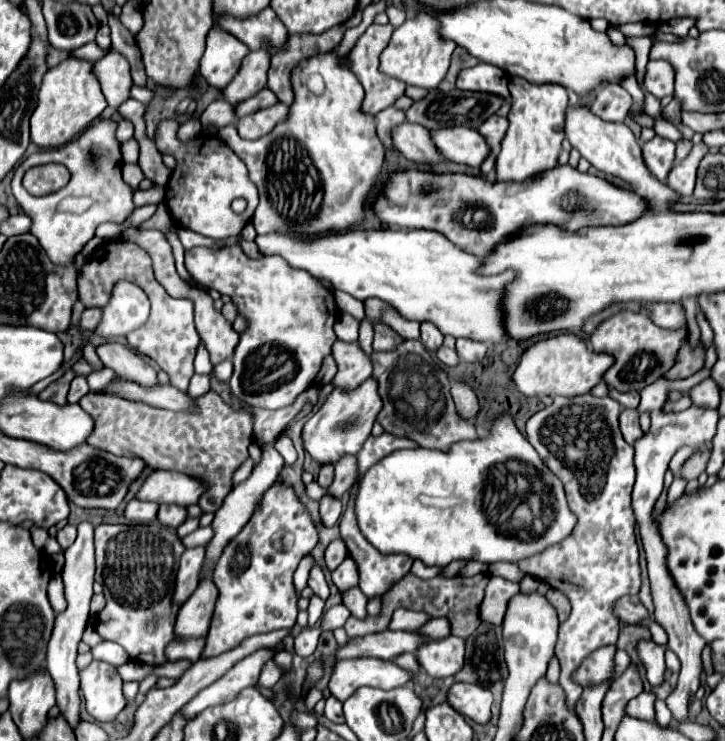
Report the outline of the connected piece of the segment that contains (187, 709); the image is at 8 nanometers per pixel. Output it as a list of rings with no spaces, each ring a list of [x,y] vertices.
[[[273,648],[271,650],[257,650],[251,656],[243,658],[243,662],[237,662],[223,678],[219,678],[217,682],[213,682],[211,686],[207,686],[205,690],[201,690],[195,698],[191,698],[179,712],[183,714],[185,720],[195,718],[197,714],[201,714],[207,706],[219,706],[219,704],[227,704],[229,700],[233,700],[243,688],[249,688],[253,684],[257,684],[259,674],[263,664],[273,658]]]

